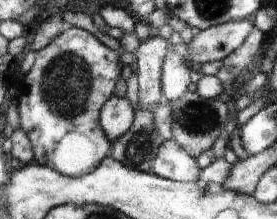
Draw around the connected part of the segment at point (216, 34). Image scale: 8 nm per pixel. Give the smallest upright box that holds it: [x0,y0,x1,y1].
[190,20,253,64]

